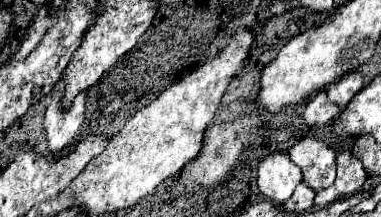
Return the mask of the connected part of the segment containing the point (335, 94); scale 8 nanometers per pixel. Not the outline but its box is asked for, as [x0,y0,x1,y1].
[326,71,364,107]

